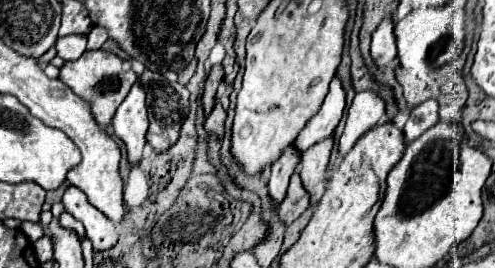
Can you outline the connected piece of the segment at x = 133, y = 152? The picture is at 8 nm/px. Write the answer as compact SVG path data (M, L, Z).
M140 79L132 85L126 101L118 107L114 119L114 133L126 143L130 163L138 163L142 159L142 149L146 145L148 131L148 109L146 109L146 93L140 85Z

